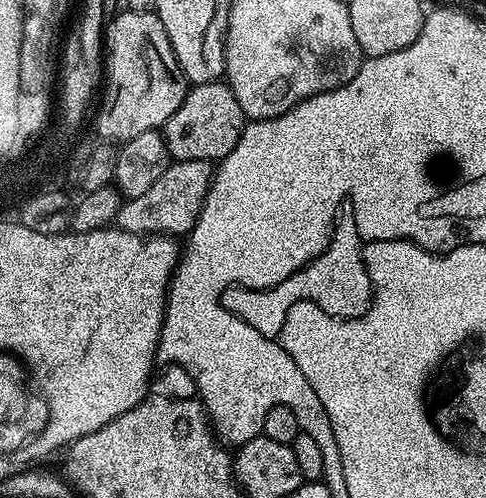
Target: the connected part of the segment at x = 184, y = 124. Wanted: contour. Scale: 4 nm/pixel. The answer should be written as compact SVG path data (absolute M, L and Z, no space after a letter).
M225 81L191 85L180 108L176 108L176 112L172 112L172 116L166 121L166 147L175 162L200 160L214 164L226 158L228 152L232 152L232 148L236 148L236 140L240 140L247 121L236 96Z

